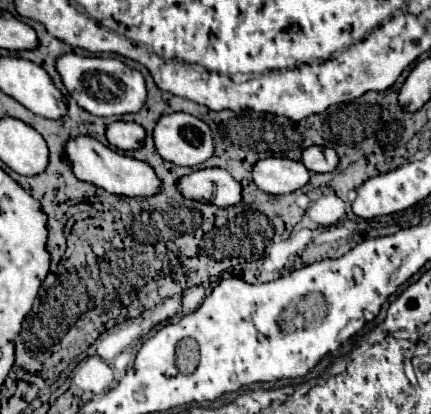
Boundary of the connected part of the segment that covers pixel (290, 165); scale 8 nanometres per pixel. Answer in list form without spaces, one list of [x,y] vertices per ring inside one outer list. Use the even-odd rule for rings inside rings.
[[[265,158],[259,160],[253,168],[253,182],[267,194],[291,194],[305,186],[311,178],[311,172],[303,162],[289,158]]]

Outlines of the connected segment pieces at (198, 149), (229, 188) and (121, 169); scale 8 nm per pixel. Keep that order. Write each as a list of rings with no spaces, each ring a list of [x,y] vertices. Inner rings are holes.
[[[167,114],[153,132],[159,154],[177,166],[199,166],[215,152],[211,128],[191,114]]]
[[[203,168],[183,176],[179,182],[179,192],[185,198],[225,208],[241,200],[243,186],[223,168]]]
[[[81,136],[77,140],[69,140],[65,146],[65,152],[69,156],[69,162],[73,166],[73,174],[83,180],[83,182],[91,182],[111,194],[119,194],[119,196],[129,196],[129,198],[149,198],[161,192],[161,178],[155,174],[155,170],[141,160],[129,158],[125,154],[119,154],[107,146],[103,146],[101,142],[97,142],[95,138],[89,136]]]

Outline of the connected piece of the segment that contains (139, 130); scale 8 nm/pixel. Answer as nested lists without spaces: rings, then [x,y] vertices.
[[[113,122],[107,126],[107,140],[119,150],[137,150],[145,142],[145,130],[135,122]]]

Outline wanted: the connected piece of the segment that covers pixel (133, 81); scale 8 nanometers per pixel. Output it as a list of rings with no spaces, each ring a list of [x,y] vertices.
[[[65,54],[57,60],[57,70],[63,78],[65,88],[77,100],[77,104],[95,116],[121,116],[139,112],[145,106],[147,88],[143,74],[129,68],[119,58]]]

